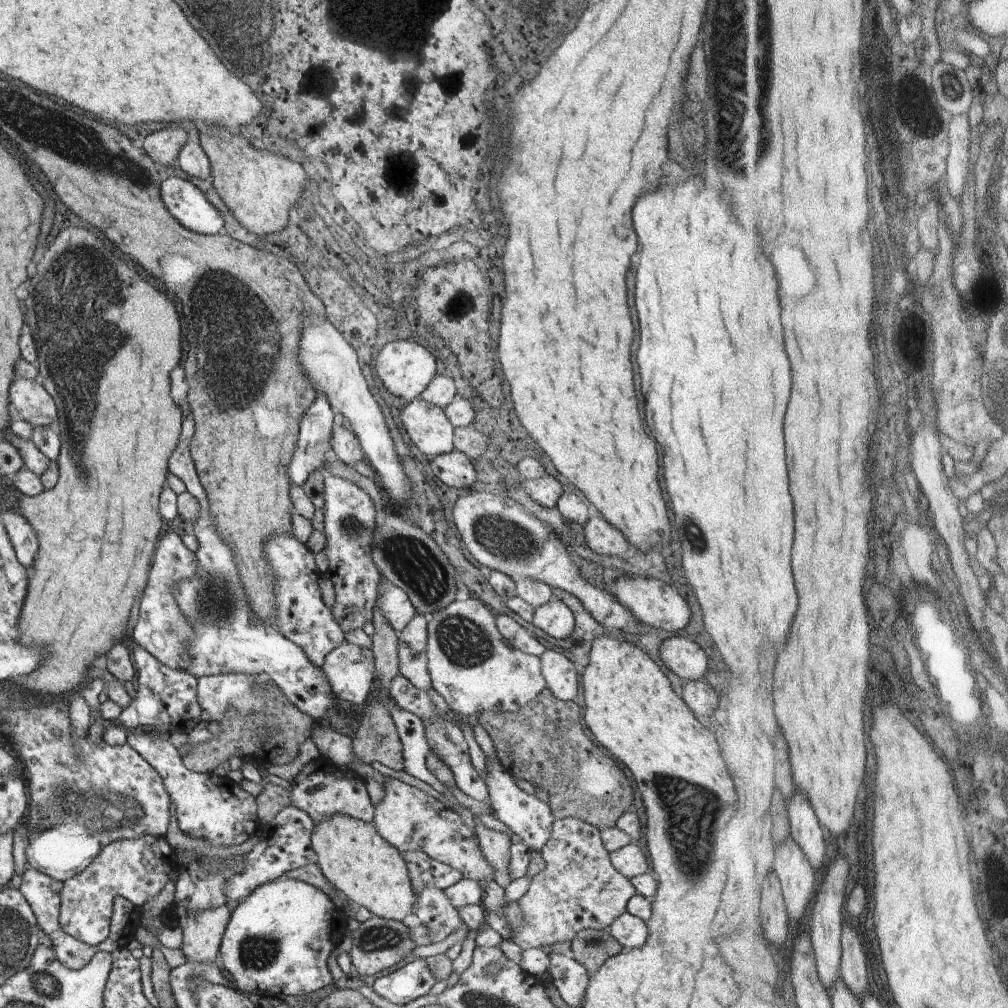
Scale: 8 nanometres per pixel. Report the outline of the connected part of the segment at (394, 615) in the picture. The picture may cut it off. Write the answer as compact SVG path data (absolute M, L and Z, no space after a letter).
M386 581L378 589L378 604L395 631L400 633L415 617L417 610L400 587Z

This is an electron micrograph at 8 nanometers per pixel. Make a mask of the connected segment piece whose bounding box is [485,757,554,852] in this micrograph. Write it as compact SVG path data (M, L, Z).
M496 757L487 759L486 768L485 781L489 788L489 802L494 816L506 824L513 834L518 834L531 851L540 852L552 832L554 816L551 805L548 801L540 800L539 797L532 796L521 789L511 773Z

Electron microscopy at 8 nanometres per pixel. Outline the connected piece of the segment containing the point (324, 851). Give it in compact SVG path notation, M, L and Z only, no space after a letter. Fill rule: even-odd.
M336 813L315 825L311 847L317 856L317 865L328 882L338 891L360 904L372 914L402 921L416 912L416 896L411 887L407 864L402 854L386 842L373 823Z

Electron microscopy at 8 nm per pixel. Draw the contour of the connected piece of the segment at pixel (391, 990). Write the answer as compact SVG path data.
M420 959L408 962L386 976L380 976L372 988L378 996L402 1006L428 995L436 982L427 961Z

